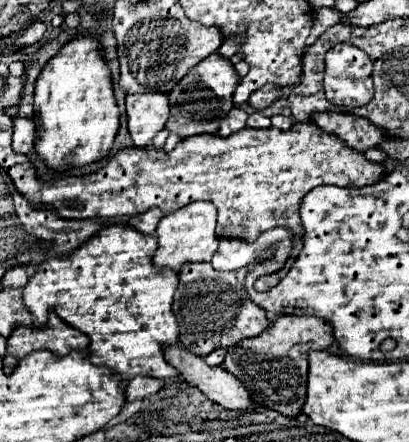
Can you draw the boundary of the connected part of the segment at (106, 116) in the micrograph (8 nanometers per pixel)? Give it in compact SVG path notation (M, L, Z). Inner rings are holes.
M83 31L47 61L35 81L35 151L51 169L95 163L113 147L121 111L115 103L111 71L101 57L99 37Z

